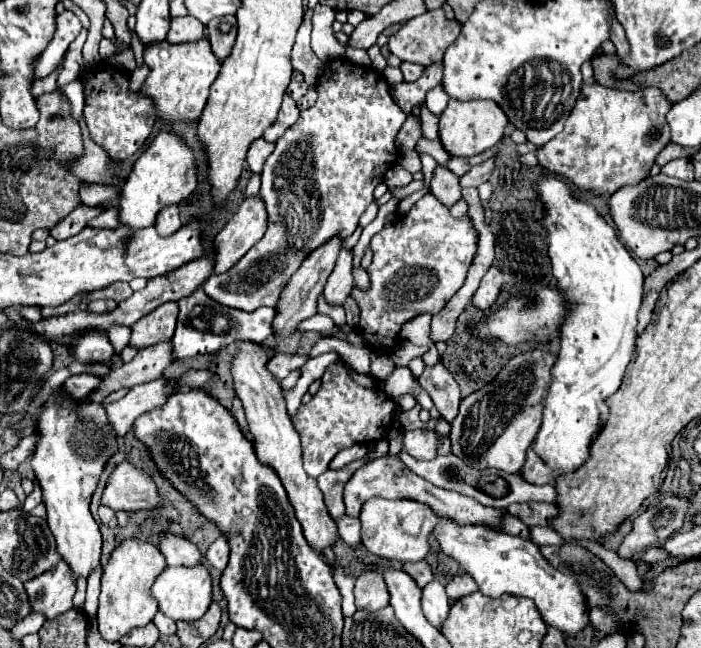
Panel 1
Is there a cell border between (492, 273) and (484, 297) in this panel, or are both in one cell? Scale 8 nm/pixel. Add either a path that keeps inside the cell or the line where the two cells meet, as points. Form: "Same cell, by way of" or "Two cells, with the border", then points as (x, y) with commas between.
Same cell, by way of (488, 286)

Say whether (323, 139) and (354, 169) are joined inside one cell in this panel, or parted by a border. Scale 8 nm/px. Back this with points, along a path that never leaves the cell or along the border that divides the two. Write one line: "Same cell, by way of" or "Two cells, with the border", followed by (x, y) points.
Same cell, by way of (338, 154)

